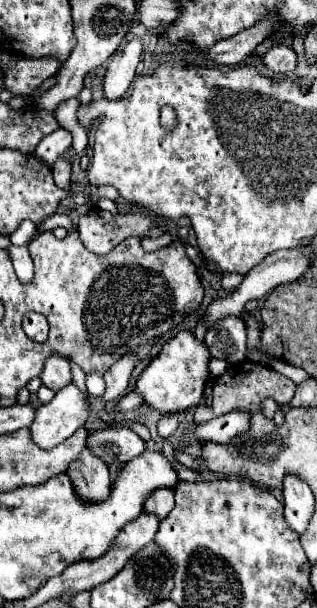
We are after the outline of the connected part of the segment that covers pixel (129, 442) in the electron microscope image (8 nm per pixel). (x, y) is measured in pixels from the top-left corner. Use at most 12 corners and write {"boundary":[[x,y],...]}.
{"boundary":[[130,428],[90,430],[86,444],[106,464],[146,450]]}

